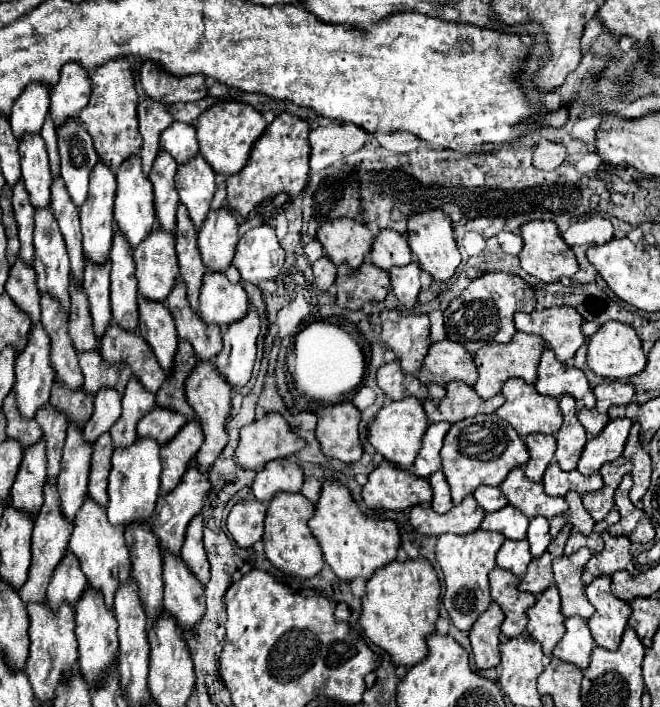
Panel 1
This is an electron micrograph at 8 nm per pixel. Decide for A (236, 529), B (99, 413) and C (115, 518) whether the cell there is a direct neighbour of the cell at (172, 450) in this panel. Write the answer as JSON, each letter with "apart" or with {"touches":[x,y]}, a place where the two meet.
{"A":"apart","B":"apart","C":{"touches":[161,470]}}

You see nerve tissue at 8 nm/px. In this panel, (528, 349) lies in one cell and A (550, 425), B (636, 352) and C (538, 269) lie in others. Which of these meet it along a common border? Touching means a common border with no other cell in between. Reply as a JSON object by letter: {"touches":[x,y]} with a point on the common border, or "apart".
{"A":{"touches":[515,377]},"B":"apart","C":"apart"}

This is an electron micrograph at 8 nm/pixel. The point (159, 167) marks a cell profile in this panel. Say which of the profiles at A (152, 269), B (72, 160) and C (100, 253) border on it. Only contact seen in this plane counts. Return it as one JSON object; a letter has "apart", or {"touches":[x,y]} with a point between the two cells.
{"A":{"touches":[165,230]},"B":"apart","C":"apart"}

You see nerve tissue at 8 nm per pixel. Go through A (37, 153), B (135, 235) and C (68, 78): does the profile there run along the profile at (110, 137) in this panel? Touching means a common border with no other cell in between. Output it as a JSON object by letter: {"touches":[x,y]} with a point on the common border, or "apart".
{"A":"apart","B":{"touches":[126,160]},"C":{"touches":[89,95]}}

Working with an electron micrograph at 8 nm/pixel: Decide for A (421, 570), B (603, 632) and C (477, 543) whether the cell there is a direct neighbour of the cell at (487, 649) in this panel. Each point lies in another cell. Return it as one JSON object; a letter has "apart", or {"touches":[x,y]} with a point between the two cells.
{"A":"apart","B":"apart","C":{"touches":[479,616]}}

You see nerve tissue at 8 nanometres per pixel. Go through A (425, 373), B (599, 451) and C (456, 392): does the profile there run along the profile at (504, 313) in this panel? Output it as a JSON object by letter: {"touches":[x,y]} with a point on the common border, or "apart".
{"A":{"touches":[461,344]},"B":"apart","C":"apart"}

